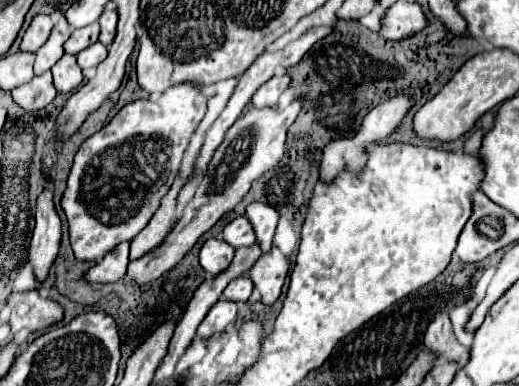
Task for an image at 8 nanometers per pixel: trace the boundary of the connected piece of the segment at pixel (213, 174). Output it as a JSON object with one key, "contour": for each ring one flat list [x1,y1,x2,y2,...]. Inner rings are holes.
{"contour":[[304,98,294,100,284,110,250,108,246,114,242,114,234,122,234,126,226,132,224,142,214,152,214,156,208,164,206,178,198,186,194,198,184,206,184,212,182,212,180,220,176,222,174,230,168,234,164,244,158,246,156,250,152,250,152,252,148,252,140,260,128,264,126,276,130,278,132,284,136,284,136,286,148,284,148,282,160,278,164,272,168,272,174,264,178,264,178,260,182,260,182,256,198,242,198,238,202,234,206,234,226,212,234,210,234,206,248,194,254,180,258,180,268,170,272,170,280,164,280,160,286,154,288,128,298,118,298,114,302,110,302,104,304,104]]}

